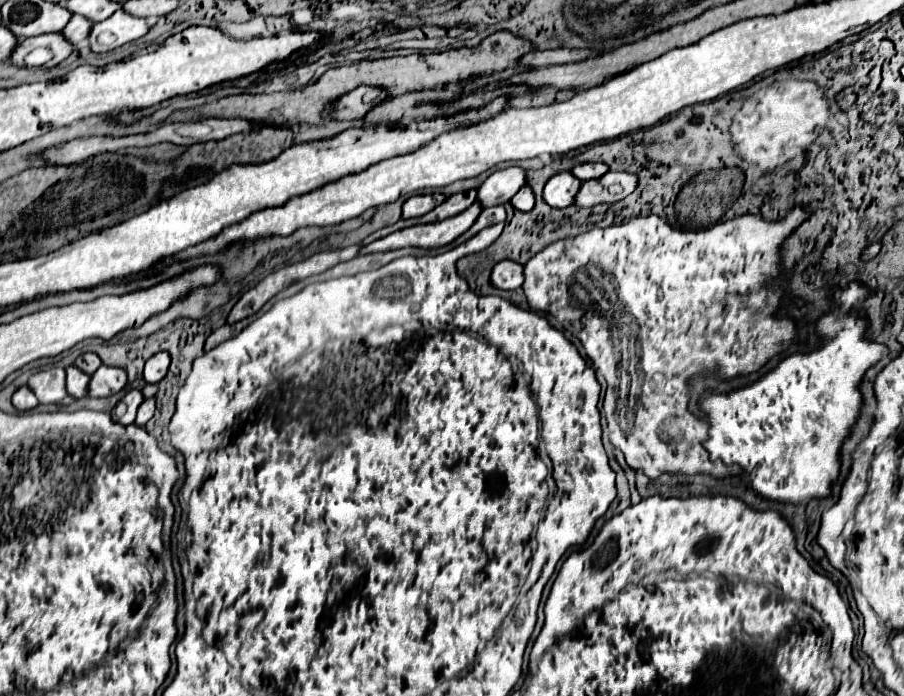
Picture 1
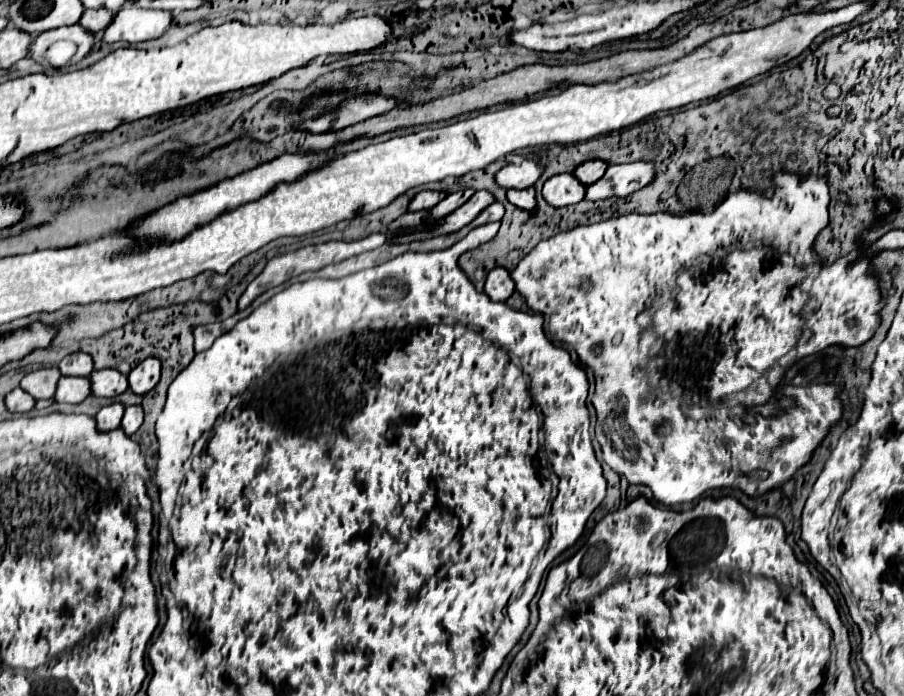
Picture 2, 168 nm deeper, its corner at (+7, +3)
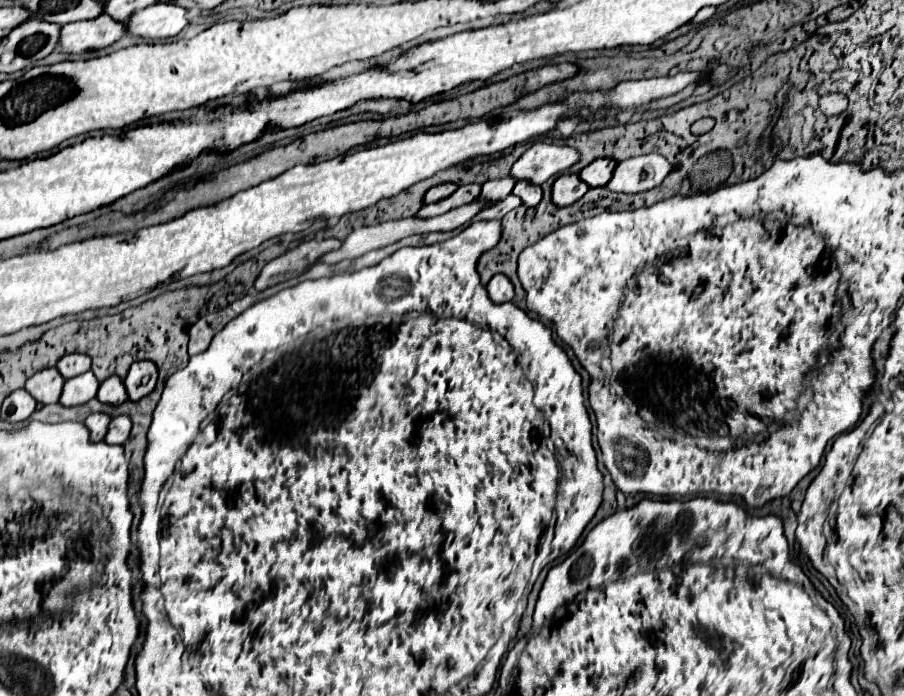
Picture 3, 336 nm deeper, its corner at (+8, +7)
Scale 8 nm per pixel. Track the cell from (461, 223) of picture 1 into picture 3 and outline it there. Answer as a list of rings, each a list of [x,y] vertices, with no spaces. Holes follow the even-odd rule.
[[[505,176],[505,178],[499,178],[499,180],[489,180],[489,182],[483,184],[483,190],[481,190],[479,198],[499,202],[499,200],[503,200],[503,198],[507,198],[511,194],[515,182],[517,180],[513,176]]]

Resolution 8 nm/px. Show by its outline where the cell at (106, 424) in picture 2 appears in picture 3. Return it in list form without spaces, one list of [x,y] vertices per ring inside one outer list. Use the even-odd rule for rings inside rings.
[[[91,414],[91,416],[87,416],[85,426],[87,426],[89,436],[91,436],[93,442],[101,442],[101,440],[103,440],[103,436],[105,436],[105,432],[107,432],[109,420],[111,420],[111,418],[105,416],[105,414]]]

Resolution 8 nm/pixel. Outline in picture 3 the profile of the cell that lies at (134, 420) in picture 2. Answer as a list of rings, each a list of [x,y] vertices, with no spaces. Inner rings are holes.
[[[117,416],[109,422],[109,430],[103,438],[103,442],[107,444],[123,444],[129,438],[131,432],[131,420],[129,416]]]

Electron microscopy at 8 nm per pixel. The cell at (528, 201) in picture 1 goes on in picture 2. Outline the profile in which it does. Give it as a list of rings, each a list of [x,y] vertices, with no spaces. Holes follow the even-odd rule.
[[[524,188],[524,190],[508,190],[508,200],[510,204],[522,208],[522,210],[532,210],[536,206],[534,198],[534,188]]]

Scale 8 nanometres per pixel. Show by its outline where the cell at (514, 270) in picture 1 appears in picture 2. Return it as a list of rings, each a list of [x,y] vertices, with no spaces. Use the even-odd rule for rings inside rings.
[[[502,266],[492,268],[488,272],[484,292],[496,302],[504,302],[514,292],[514,280],[512,280],[510,272],[506,268],[502,268]]]

